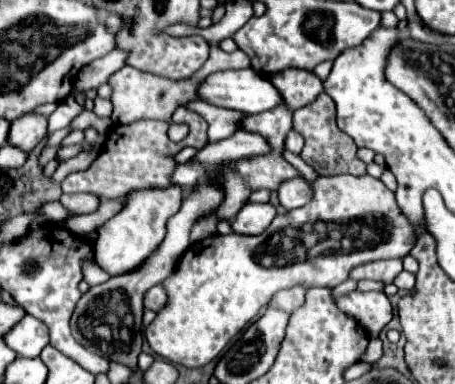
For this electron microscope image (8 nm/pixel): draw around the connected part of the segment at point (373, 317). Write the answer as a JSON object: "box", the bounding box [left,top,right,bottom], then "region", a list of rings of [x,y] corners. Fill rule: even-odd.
{"box":[337,290,393,338],"region":[[[371,290],[371,292],[349,292],[343,298],[337,300],[339,310],[343,310],[347,316],[355,318],[371,338],[379,336],[379,332],[387,326],[387,322],[393,318],[393,308],[383,292]]]}

